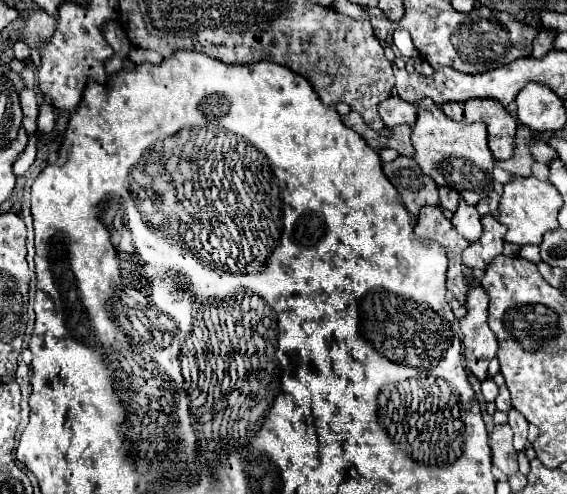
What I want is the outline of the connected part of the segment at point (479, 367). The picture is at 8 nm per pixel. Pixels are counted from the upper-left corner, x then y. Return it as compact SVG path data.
M472 279L468 283L468 299L466 317L460 319L460 331L462 331L462 345L466 355L466 367L484 381L488 375L488 363L492 357L496 357L498 341L494 333L488 327L488 293L480 285L478 279Z

